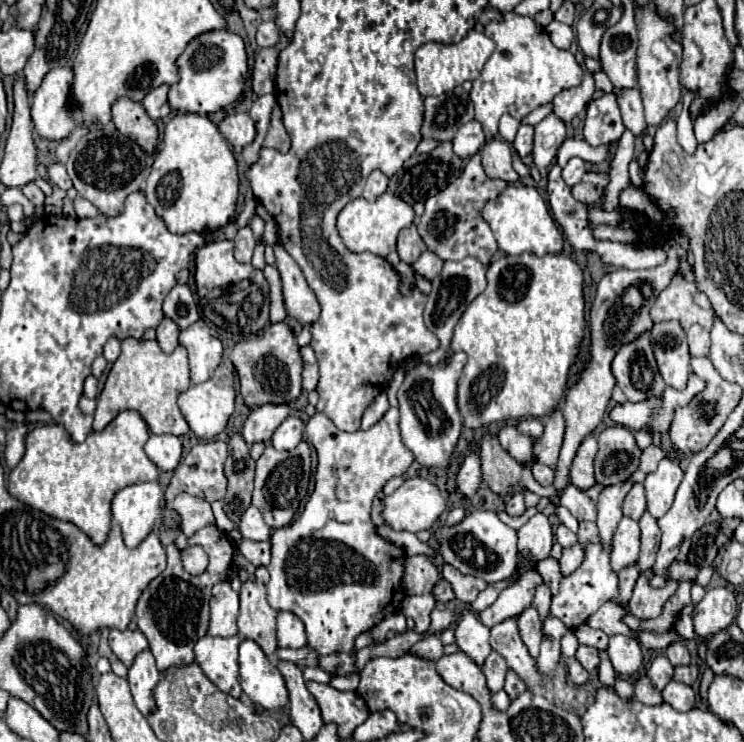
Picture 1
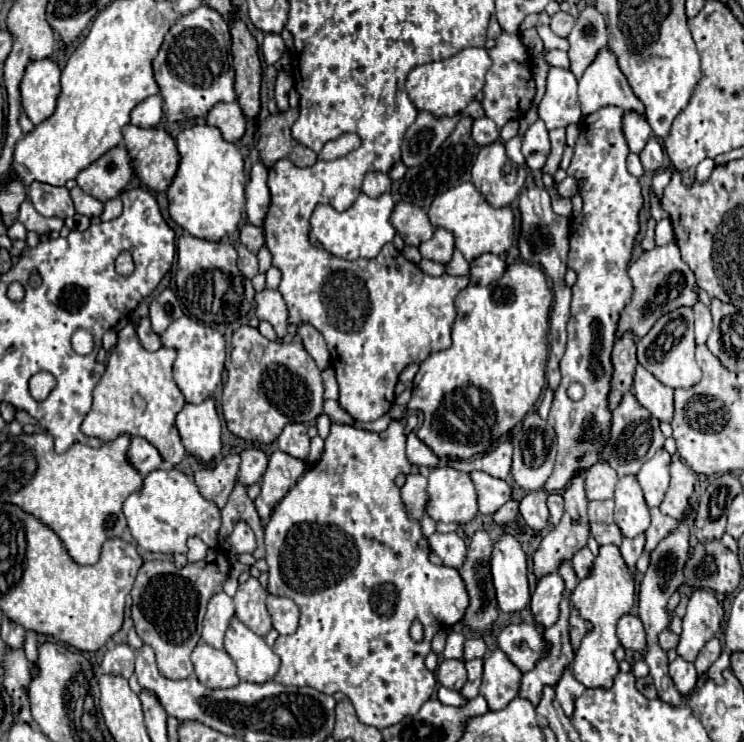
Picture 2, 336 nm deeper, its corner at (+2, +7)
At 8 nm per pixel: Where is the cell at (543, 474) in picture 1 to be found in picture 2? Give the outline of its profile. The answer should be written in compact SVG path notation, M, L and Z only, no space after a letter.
M548 494L548 510L550 510L550 522L556 526L562 518L562 512L564 512L562 494Z

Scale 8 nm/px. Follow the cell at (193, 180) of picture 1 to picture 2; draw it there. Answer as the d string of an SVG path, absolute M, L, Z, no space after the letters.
M192 126L176 136L180 166L166 196L172 220L196 238L220 240L238 230L244 206L244 162L240 150L226 142L214 126Z

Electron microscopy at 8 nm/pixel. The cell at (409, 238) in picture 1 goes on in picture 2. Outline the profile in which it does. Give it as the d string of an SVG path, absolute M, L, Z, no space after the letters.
M408 202L396 204L392 212L392 226L408 246L418 246L420 242L430 240L434 234L434 226L430 224L428 214Z

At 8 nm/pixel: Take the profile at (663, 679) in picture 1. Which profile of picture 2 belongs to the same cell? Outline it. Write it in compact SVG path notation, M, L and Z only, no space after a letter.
M700 588L694 590L684 614L684 630L680 634L680 644L676 648L678 656L682 656L686 662L694 662L700 648L720 630L722 616L724 610L718 604L714 592Z

